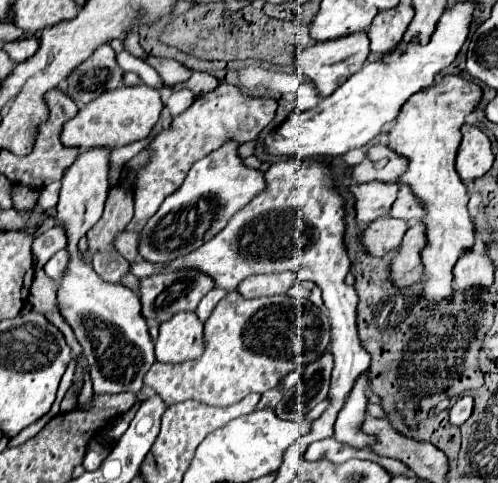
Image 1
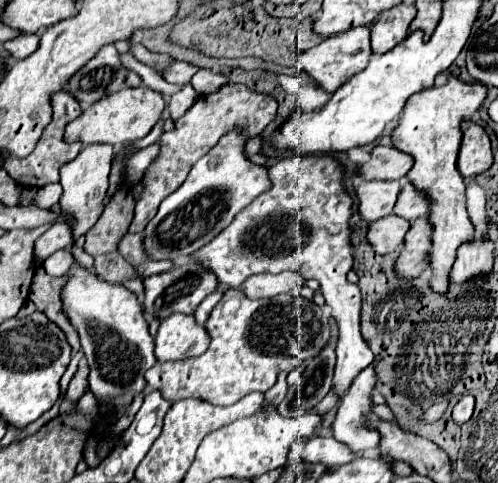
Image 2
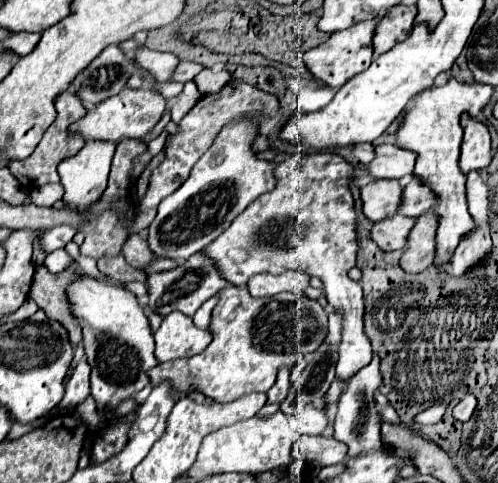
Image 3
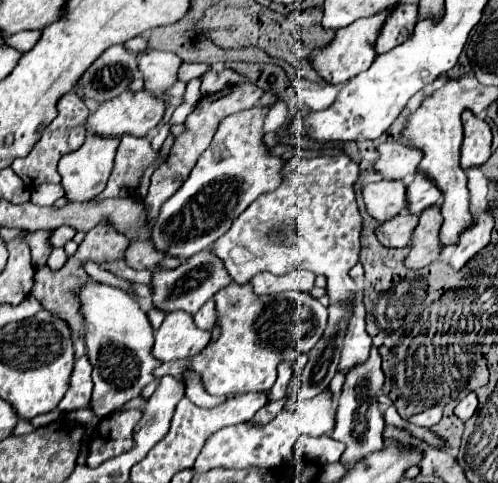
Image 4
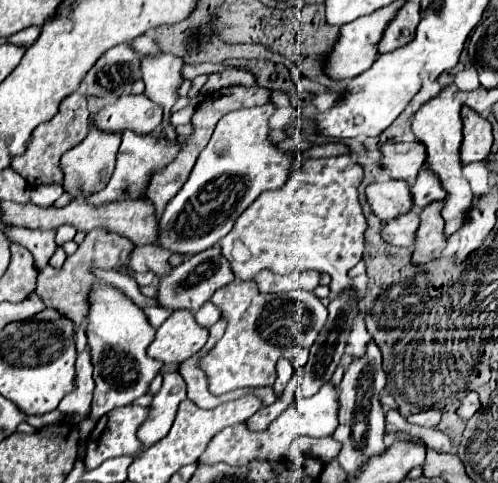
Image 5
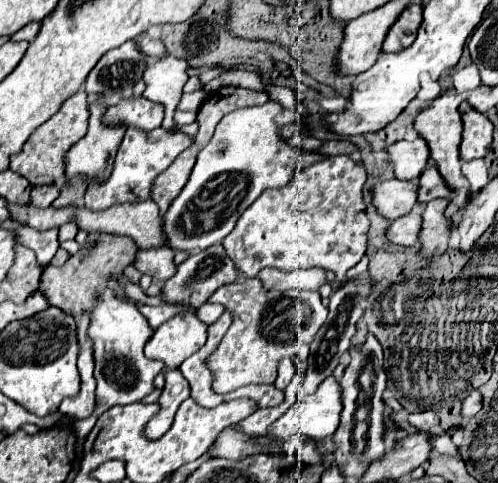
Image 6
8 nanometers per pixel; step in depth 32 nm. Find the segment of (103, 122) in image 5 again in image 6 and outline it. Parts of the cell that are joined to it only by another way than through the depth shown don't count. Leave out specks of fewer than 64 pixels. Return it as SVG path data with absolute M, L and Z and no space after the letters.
M146 98L122 100L116 106L110 106L106 112L106 122L110 124L128 124L142 130L160 128L164 120L164 106L160 102L150 102Z

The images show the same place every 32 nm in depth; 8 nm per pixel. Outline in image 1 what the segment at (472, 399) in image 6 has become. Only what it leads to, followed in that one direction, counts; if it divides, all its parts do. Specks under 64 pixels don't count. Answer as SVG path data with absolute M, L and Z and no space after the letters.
M462 396L462 398L450 408L450 422L456 424L456 426L464 424L464 422L472 416L472 408L474 408L472 396Z

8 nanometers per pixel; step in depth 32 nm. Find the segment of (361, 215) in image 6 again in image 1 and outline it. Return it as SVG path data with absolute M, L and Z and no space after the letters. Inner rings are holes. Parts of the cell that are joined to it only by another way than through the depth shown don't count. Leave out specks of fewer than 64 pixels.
M289 158L272 164L266 170L266 190L262 190L252 204L244 206L228 226L214 236L200 250L170 262L172 270L198 268L212 276L216 288L236 290L238 284L254 274L272 274L292 270L302 280L312 280L320 286L324 306L332 322L332 354L334 370L328 396L332 404L314 422L312 432L298 438L298 444L308 446L314 440L334 434L334 420L342 408L354 380L370 366L372 356L358 338L358 296L356 288L344 282L350 270L350 256L346 252L346 198L340 194L330 162ZM306 244L306 248L304 248Z

